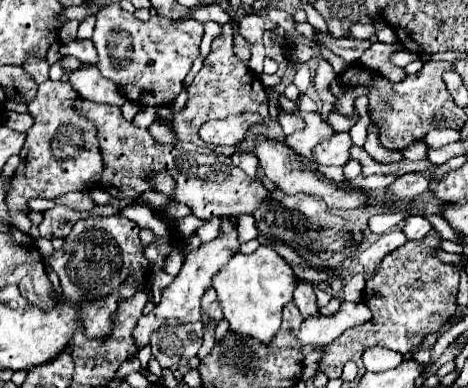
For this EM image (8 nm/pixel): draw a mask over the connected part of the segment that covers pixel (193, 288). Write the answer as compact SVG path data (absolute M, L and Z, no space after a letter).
M227 216L221 220L221 234L219 238L201 244L197 250L189 252L185 256L185 264L181 268L181 272L175 276L175 280L165 288L165 292L161 294L161 302L147 314L141 316L135 330L133 330L133 342L137 346L137 352L141 348L145 348L149 344L149 336L151 332L155 332L157 328L161 328L163 324L187 324L187 322L197 322L201 318L201 296L205 290L211 288L211 280L213 276L229 262L231 252L239 252L239 240L237 240L237 216Z

